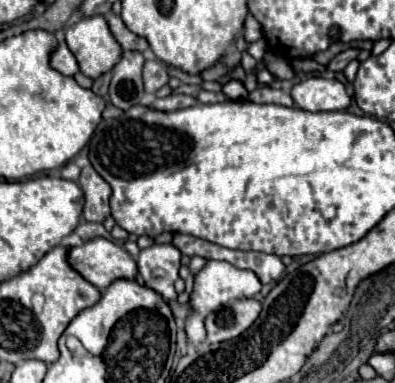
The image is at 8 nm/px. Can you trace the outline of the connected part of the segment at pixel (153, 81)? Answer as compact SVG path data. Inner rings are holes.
M146 60L142 68L142 78L144 78L144 88L150 94L156 94L162 86L168 84L168 72L166 66L160 60Z

